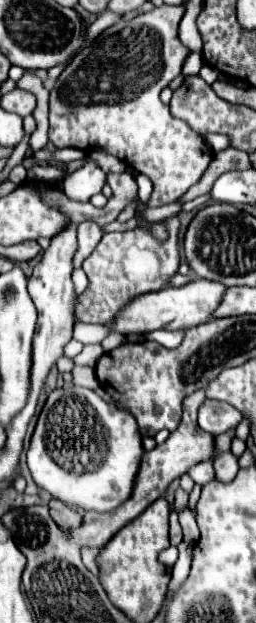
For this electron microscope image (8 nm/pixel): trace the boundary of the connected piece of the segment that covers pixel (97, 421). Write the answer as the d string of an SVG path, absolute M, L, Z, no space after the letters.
M63 386L49 394L27 450L27 466L39 488L83 510L109 512L131 498L143 444L131 412L105 402L89 388Z

